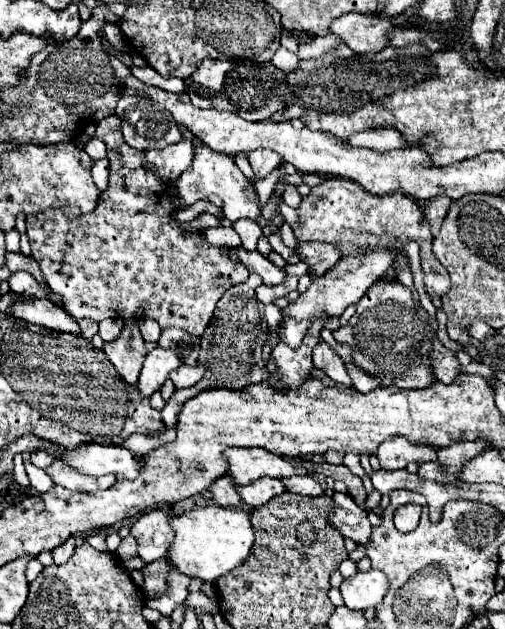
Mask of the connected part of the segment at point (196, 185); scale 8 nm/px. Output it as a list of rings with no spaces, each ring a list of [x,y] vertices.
[[[197,146],[193,164],[171,184],[171,190],[175,190],[175,196],[181,200],[183,206],[191,206],[197,200],[203,200],[209,196],[219,196],[223,200],[223,212],[225,212],[227,220],[231,220],[231,222],[237,222],[241,218],[259,220],[261,202],[259,202],[257,194],[249,194],[249,186],[251,186],[251,182],[235,166],[231,156],[213,152],[207,146]]]

